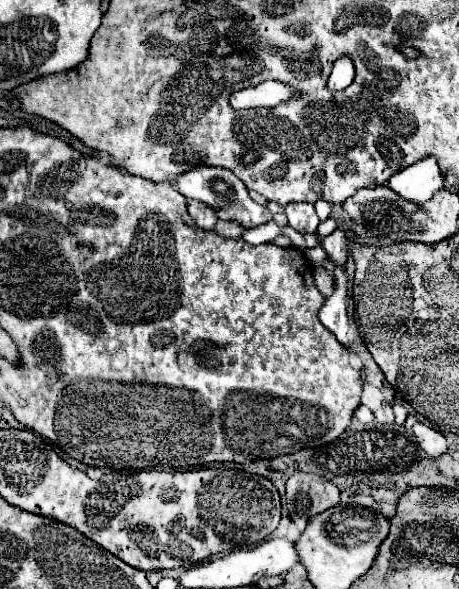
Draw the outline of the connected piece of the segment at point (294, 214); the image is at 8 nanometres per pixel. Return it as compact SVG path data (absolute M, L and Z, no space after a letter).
M305 202L287 204L285 214L287 214L289 226L297 232L315 232L319 226L319 218L315 214L313 204L305 204Z

